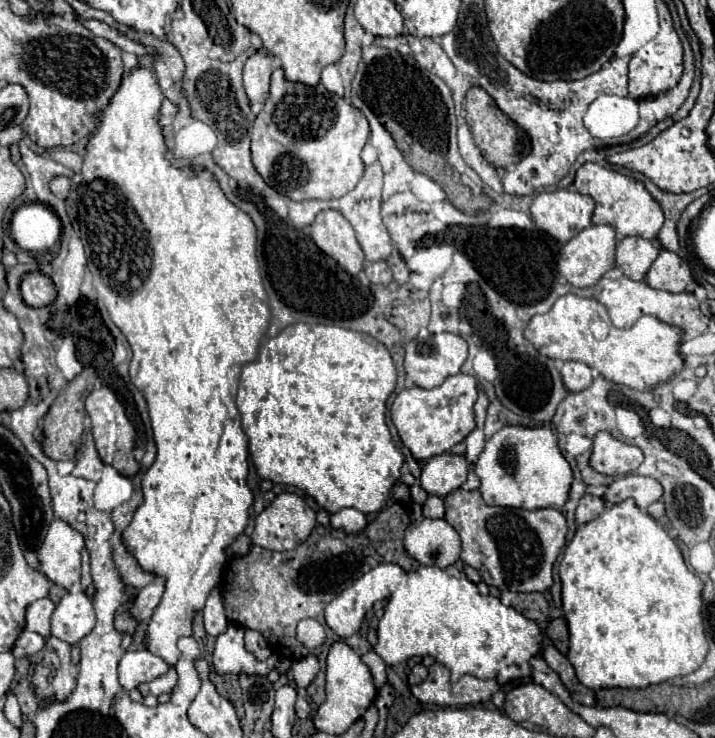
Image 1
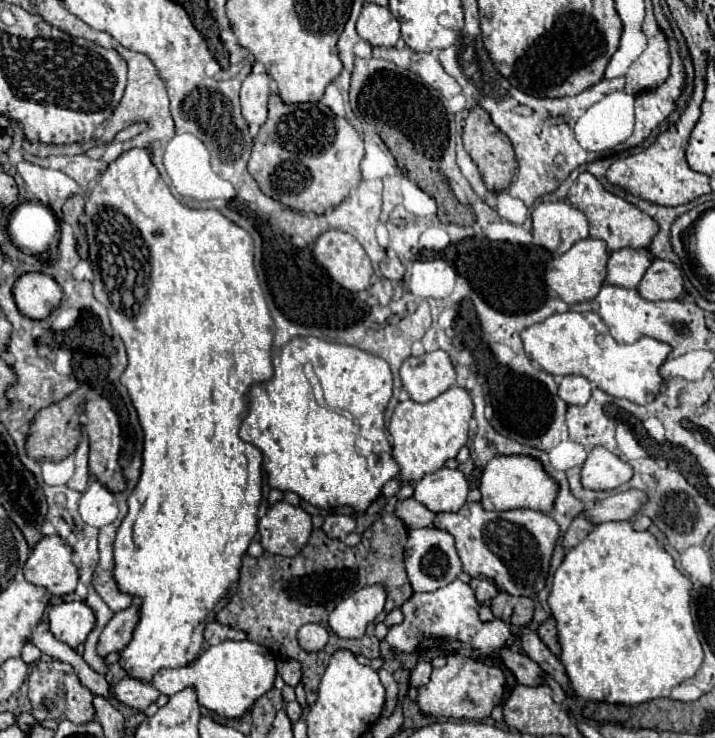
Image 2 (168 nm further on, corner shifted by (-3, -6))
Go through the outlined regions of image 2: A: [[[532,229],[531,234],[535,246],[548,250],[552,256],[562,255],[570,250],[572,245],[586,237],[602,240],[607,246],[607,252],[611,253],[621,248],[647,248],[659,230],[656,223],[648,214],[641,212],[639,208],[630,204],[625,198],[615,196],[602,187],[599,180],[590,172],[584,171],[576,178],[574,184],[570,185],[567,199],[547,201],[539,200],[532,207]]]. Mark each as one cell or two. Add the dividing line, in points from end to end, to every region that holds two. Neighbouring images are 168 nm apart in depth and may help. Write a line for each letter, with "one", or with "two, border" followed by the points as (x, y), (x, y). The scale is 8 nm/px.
A: two, border (566, 201), (576, 207), (587, 220), (589, 236)

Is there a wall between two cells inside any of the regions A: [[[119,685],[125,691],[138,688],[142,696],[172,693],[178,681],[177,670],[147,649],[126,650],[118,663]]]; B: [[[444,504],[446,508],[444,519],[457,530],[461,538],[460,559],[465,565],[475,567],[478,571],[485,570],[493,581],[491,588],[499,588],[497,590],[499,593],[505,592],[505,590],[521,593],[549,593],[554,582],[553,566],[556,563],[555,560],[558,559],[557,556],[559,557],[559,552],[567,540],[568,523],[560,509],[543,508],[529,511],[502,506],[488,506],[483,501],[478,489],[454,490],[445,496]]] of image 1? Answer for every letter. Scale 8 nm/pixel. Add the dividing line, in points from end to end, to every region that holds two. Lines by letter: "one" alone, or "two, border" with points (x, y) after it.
A: two, border (170, 667), (153, 679), (141, 683), (138, 687)
B: one

